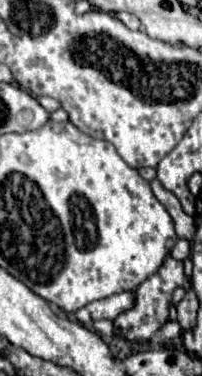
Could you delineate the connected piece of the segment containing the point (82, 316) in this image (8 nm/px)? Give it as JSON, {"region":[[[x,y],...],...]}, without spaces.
{"region":[[[125,291],[121,295],[111,295],[107,299],[93,301],[81,309],[75,311],[75,319],[83,325],[95,321],[95,319],[115,319],[121,311],[127,311],[133,307],[133,293]]]}

